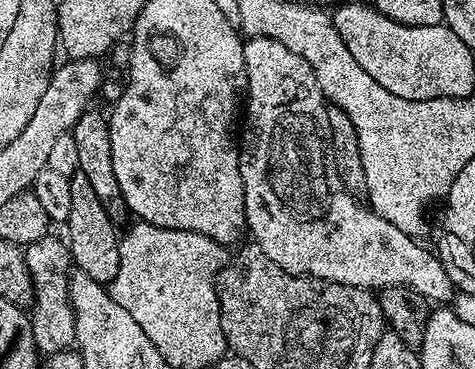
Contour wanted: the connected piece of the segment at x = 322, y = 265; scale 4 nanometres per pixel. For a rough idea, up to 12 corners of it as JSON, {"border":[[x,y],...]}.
{"border":[[248,36],[247,229],[287,273],[456,296],[343,188],[309,63]]}

